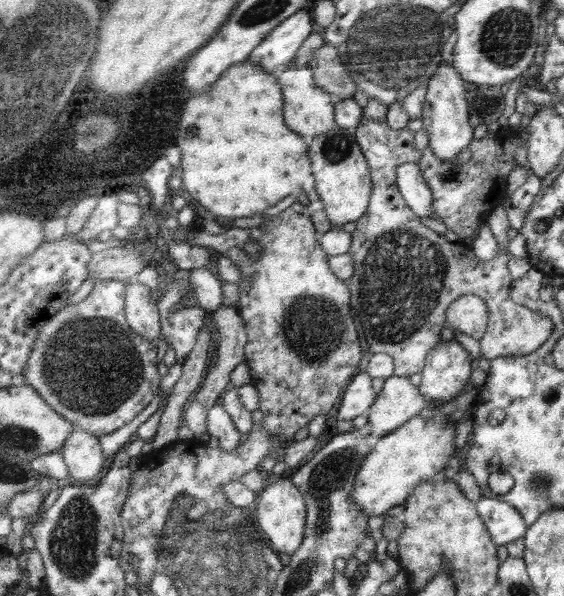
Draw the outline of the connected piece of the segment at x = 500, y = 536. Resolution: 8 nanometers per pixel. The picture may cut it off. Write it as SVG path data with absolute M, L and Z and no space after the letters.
M480 497L475 502L478 516L490 533L491 540L498 545L506 545L522 538L528 525L520 512L500 499Z

